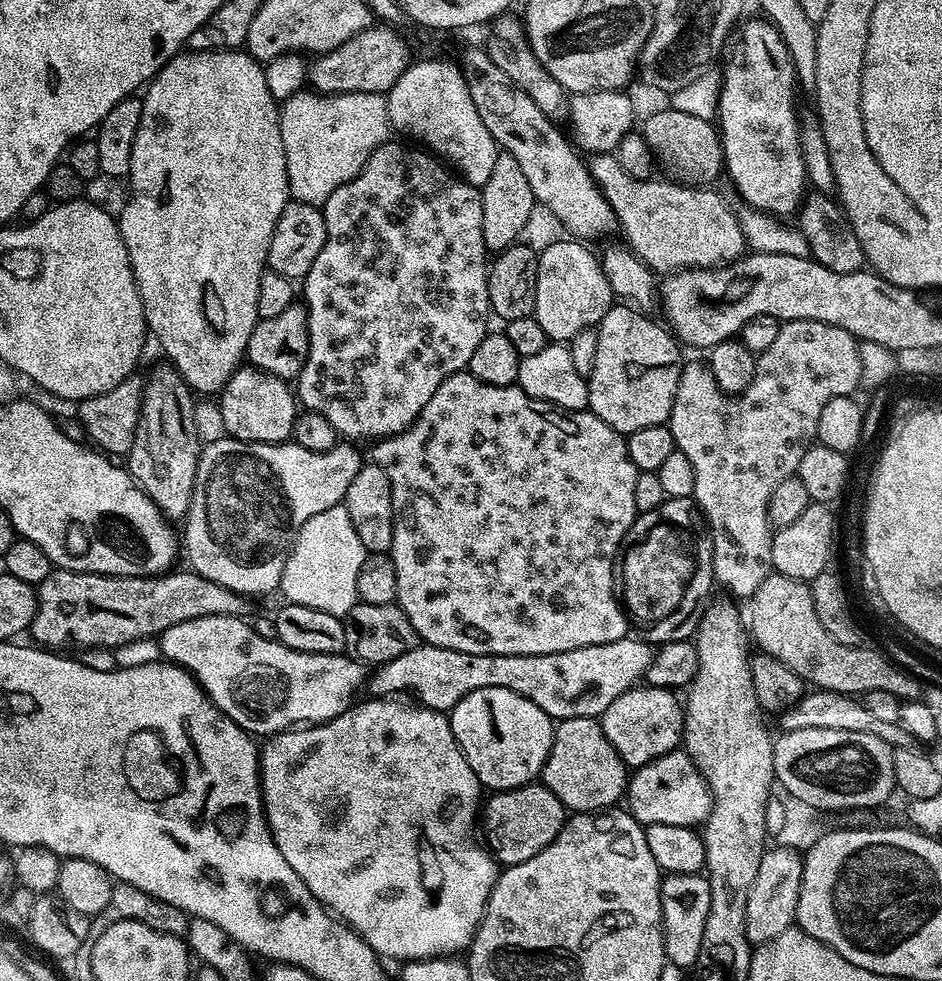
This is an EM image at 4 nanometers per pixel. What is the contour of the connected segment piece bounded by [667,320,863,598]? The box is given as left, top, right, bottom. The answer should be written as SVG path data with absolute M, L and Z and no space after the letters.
M786 320L783 321L778 330L778 338L774 338L774 343L766 351L759 353L756 358L756 369L754 370L754 382L745 392L739 394L729 394L714 382L714 374L708 369L707 363L700 364L685 363L680 369L678 378L678 390L674 394L674 406L668 419L667 425L672 431L672 437L676 443L676 451L686 454L690 458L690 466L694 466L694 490L692 496L702 513L706 527L710 533L712 542L712 578L717 585L720 584L732 596L744 596L751 598L754 590L762 586L762 582L773 571L772 566L772 538L768 522L768 503L770 494L774 494L778 482L786 482L786 478L795 476L798 470L798 462L802 462L802 454L811 448L816 440L816 431L818 430L818 417L822 415L822 409L830 398L842 398L843 396L852 396L855 388L861 387L861 376L863 374L862 362L860 361L860 344L855 336L852 336L846 330L838 326L830 326L826 322L810 322L809 320Z

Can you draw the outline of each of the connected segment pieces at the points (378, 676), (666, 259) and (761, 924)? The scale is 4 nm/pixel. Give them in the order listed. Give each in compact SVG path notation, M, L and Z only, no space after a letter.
M623 636L614 642L602 642L598 646L582 646L578 650L566 650L558 654L534 654L519 656L518 654L466 654L458 650L446 650L433 644L417 643L414 650L406 650L406 654L398 654L390 662L379 665L376 672L367 677L366 692L369 697L395 701L407 698L413 705L421 708L432 708L436 712L447 713L466 694L474 694L474 690L501 688L514 690L514 694L522 694L522 698L530 698L534 706L538 706L553 721L566 718L582 718L583 716L600 717L626 690L637 687L641 683L644 671L650 666L654 648L647 640Z
M596 154L591 160L592 178L606 198L610 210L614 210L619 231L624 231L623 239L627 247L631 248L636 257L643 264L647 264L653 273L671 274L685 268L715 268L722 264L731 264L745 255L746 237L739 215L735 211L732 213L731 206L718 193L711 192L711 187L689 186L668 178L639 180L626 174L626 170L622 170L622 166L612 154Z
M769 847L762 862L758 862L758 875L754 877L754 886L750 886L750 902L746 902L746 938L755 946L768 944L782 930L793 927L798 906L798 894L802 882L804 861L801 853L792 848Z

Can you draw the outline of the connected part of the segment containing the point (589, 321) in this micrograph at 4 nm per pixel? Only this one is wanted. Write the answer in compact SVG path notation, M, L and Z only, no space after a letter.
M563 238L538 252L536 275L536 311L538 326L546 330L549 341L570 342L574 334L596 328L603 316L614 307L612 287L600 266L597 253L576 238Z

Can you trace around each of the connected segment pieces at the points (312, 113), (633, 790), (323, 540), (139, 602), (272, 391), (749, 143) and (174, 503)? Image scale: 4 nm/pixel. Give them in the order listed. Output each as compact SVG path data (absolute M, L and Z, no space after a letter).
M303 90L296 92L287 100L279 105L280 109L280 129L282 130L282 146L286 154L286 170L288 171L288 191L291 199L301 200L307 204L315 204L323 206L326 198L330 198L330 194L334 194L334 190L338 190L338 186L342 186L346 182L350 182L350 178L354 178L362 170L362 166L366 166L366 158L370 158L370 154L374 154L374 150L378 150L378 146L382 146L389 139L390 125L387 112L387 95L379 92L338 92L334 96L322 96L311 90Z
M677 750L646 762L646 766L635 769L628 777L626 808L642 825L686 826L696 828L703 825L712 809L712 791L694 766L687 752Z
M343 503L330 506L330 510L322 510L322 514L314 514L314 518L310 518L303 526L299 528L296 534L296 539L292 542L292 549L288 552L286 558L286 566L282 570L282 578L278 589L279 595L284 595L283 598L289 604L297 604L298 606L310 606L310 610L326 610L326 614L334 614L335 616L343 617L357 604L356 591L358 590L358 570L362 570L362 562L366 553L362 546L362 541L358 538L358 533L354 531L354 522L350 522L350 514L345 510Z
M56 568L36 588L36 613L32 619L30 636L39 647L49 650L64 650L67 644L81 644L81 649L107 648L120 650L123 644L132 644L135 640L144 640L147 636L159 637L170 626L178 622L190 622L190 618L207 616L247 617L253 601L247 596L226 590L222 585L202 578L197 572L169 571L158 576L99 576L93 572L68 572L65 568Z
M241 366L230 378L230 382L226 382L218 400L220 400L220 420L228 431L225 433L231 439L245 440L247 444L283 444L291 437L292 427L298 415L298 401L289 381L279 380L277 376L260 372L251 366Z
M767 18L759 19L745 19L739 25L740 40L733 39L727 45L726 55L723 57L725 60L720 77L720 101L716 107L721 146L724 148L723 171L732 179L737 194L745 200L743 203L747 207L767 212L769 216L788 218L784 216L791 212L793 215L800 208L809 187L808 171L802 162L800 118L795 100L795 96L798 96L795 64L786 42L772 21Z
M161 362L154 365L152 373L146 376L138 426L132 449L126 457L126 467L133 480L172 522L187 517L194 478L198 474L202 439L196 425L196 404L192 399L192 389L173 364Z

